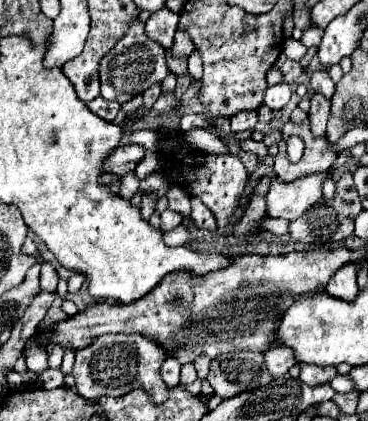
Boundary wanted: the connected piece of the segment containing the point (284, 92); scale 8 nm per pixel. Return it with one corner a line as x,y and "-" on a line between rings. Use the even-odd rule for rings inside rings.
281,82
281,84
275,84
275,86
269,86
267,90
265,90
265,100
263,100
263,104
267,106
267,108
271,108
271,110
283,110
285,108
285,104
289,102
289,98
291,98
291,88
289,88
289,84
285,84
285,82

